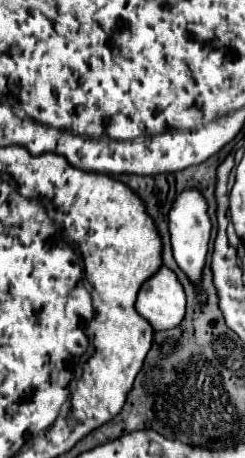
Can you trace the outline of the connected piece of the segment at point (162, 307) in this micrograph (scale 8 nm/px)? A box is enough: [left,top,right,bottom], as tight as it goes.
[136,267,186,331]

